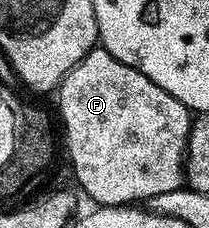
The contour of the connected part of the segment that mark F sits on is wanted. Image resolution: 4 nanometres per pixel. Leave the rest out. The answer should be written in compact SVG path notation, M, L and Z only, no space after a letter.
M98 45L63 77L56 88L57 95L70 167L83 193L95 199L95 204L108 207L134 205L156 197L156 193L172 193L172 189L183 186L192 112L176 101L172 93L164 93L156 81L148 81L144 73L132 69L132 65L124 65L124 61L116 61L112 53Z

